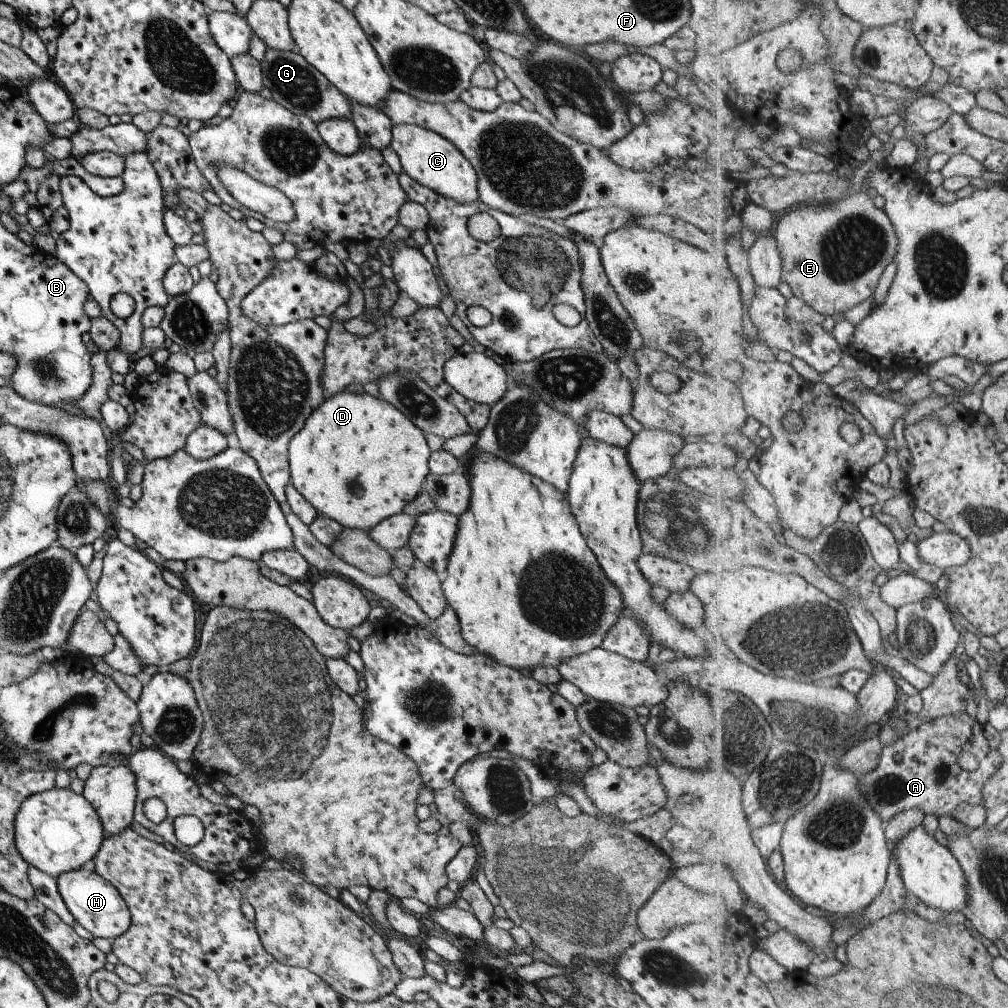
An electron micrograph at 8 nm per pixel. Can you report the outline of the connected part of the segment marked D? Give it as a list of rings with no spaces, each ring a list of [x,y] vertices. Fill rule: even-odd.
[[[343,389],[334,395],[325,397],[321,401],[321,404],[319,404],[315,410],[312,410],[312,413],[305,419],[301,430],[296,432],[291,437],[291,440],[289,440],[286,454],[288,473],[290,476],[289,482],[293,485],[293,488],[317,510],[319,515],[332,518],[335,522],[338,522],[343,529],[364,530],[367,532],[384,518],[401,513],[403,506],[410,503],[411,500],[421,492],[421,483],[425,475],[429,473],[428,458],[430,448],[428,448],[425,442],[422,430],[418,426],[415,426],[409,418],[405,418],[405,416],[385,399],[375,398],[365,392],[362,394],[350,393]]]

